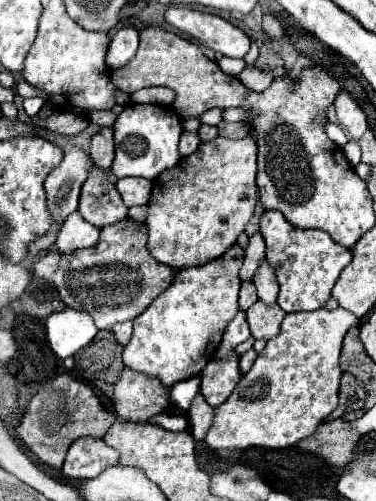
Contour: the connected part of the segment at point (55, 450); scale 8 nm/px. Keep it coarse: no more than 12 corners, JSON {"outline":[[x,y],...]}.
{"outline":[[70,375],[47,380],[21,420],[21,440],[61,470],[69,446],[117,420]]}

